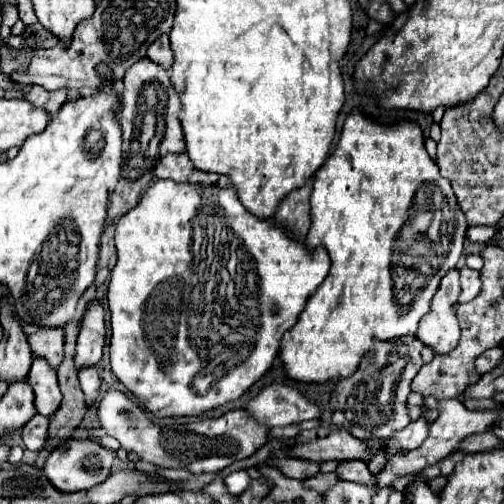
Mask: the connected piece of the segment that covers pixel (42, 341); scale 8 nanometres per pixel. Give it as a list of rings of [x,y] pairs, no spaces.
[[[40,327],[28,337],[32,353],[48,359],[52,367],[58,367],[64,359],[64,329],[44,329]]]

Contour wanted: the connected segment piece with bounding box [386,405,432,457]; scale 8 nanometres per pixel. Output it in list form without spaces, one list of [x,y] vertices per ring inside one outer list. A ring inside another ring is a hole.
[[[422,405],[422,415],[416,421],[410,421],[408,427],[404,427],[402,431],[394,433],[388,439],[388,447],[386,447],[386,455],[392,457],[398,451],[408,451],[408,449],[416,449],[422,445],[424,437],[428,437],[428,429],[430,429],[430,421],[426,419],[426,405]]]

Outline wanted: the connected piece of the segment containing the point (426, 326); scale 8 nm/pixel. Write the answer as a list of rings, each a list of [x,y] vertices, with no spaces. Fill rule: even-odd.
[[[450,269],[442,277],[440,287],[430,301],[430,311],[420,319],[416,331],[416,337],[424,341],[424,345],[434,347],[434,353],[448,353],[460,339],[458,319],[454,315],[454,305],[460,295],[458,277],[458,269]]]

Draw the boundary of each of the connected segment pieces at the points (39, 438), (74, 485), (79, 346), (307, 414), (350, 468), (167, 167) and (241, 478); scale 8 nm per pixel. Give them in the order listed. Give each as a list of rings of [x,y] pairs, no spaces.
[[[38,413],[24,425],[22,429],[22,439],[24,439],[24,447],[30,451],[40,451],[44,445],[48,433],[48,417],[40,417]]]
[[[68,439],[68,441],[62,441],[58,447],[52,449],[52,453],[48,455],[48,459],[44,463],[44,473],[52,481],[52,485],[60,491],[66,491],[66,493],[82,491],[82,489],[90,489],[90,487],[102,483],[110,475],[112,459],[114,459],[112,451],[102,447],[96,441]]]
[[[92,299],[88,305],[88,313],[84,315],[82,329],[76,343],[76,367],[96,365],[102,359],[102,349],[106,341],[106,311],[100,299]]]
[[[272,383],[262,389],[248,401],[244,411],[270,429],[318,417],[318,407],[312,405],[298,389],[284,383]]]
[[[338,461],[336,475],[348,481],[360,481],[360,483],[372,483],[374,477],[368,471],[368,465],[364,461]]]
[[[176,153],[176,155],[164,155],[160,157],[156,169],[154,169],[158,179],[172,179],[178,183],[188,183],[192,175],[198,175],[200,171],[192,165],[188,159],[188,153]]]
[[[240,469],[240,471],[230,473],[230,475],[226,477],[224,483],[226,483],[228,493],[232,493],[232,495],[240,495],[240,493],[250,485],[250,477],[248,477],[248,473],[246,473],[244,469]]]

